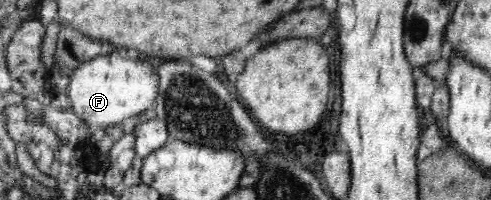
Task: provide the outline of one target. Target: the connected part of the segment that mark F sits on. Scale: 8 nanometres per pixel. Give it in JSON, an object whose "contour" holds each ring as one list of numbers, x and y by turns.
{"contour":[[115,50,82,62,69,77,66,91,72,102,71,110,88,128,110,129,125,118,133,118,155,107,159,80,153,66,149,62,131,60]]}

